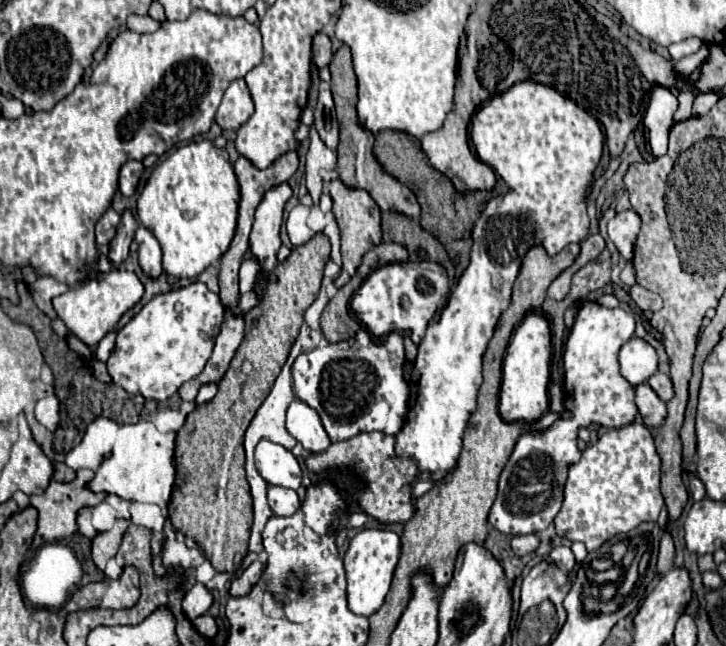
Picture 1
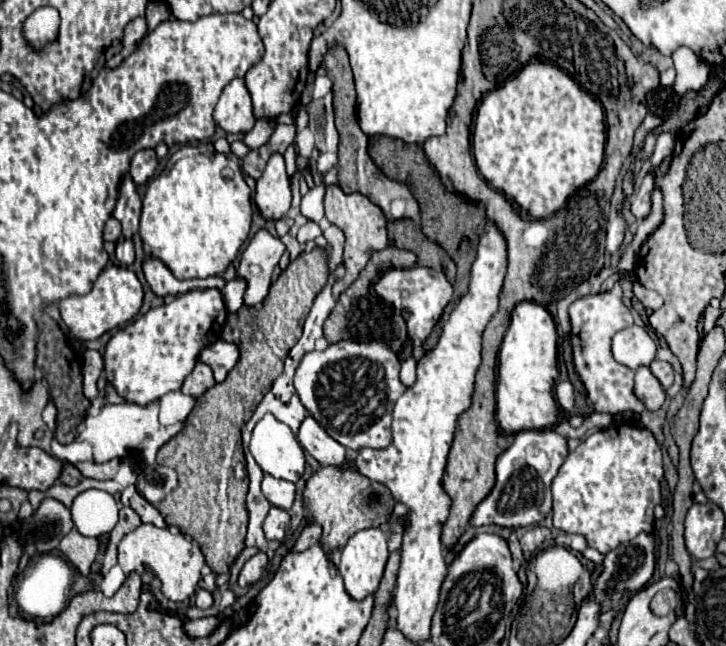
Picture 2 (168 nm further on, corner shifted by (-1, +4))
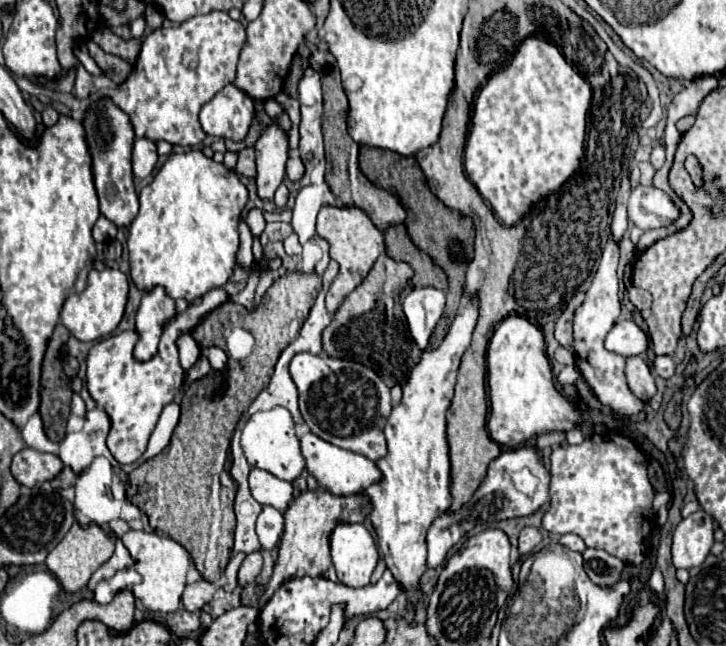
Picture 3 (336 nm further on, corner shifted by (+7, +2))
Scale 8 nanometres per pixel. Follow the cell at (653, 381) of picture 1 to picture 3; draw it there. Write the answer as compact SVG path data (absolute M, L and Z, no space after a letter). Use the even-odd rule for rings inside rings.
M667 355L655 357L655 361L653 361L653 373L657 377L661 377L661 379L669 379L675 373L675 363Z

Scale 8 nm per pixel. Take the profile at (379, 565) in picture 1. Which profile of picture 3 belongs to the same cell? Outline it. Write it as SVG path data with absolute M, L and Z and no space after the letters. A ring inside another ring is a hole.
M343 523L331 533L331 557L337 577L347 587L365 587L377 567L379 551L365 525Z

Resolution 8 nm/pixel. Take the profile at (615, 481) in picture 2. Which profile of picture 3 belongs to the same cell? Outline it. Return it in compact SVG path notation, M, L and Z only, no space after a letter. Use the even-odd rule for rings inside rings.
M617 433L591 435L581 445L561 445L551 455L549 509L543 529L551 533L575 533L587 547L603 549L621 561L639 565L645 559L645 543L651 533L651 503L655 491L647 473L648 457L631 439Z

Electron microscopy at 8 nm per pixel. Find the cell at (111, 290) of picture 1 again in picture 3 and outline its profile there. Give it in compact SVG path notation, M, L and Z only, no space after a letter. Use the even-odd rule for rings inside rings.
M105 267L103 271L93 269L89 271L89 283L85 291L65 299L59 319L71 331L71 335L79 341L101 339L117 329L127 305L127 295L129 295L129 281L125 273L121 273L119 269L109 269L109 267Z

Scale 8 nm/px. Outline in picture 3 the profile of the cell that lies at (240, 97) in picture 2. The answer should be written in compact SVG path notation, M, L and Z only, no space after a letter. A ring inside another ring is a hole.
M225 85L207 105L203 105L199 119L207 135L243 141L251 127L253 113L253 99L235 85Z

